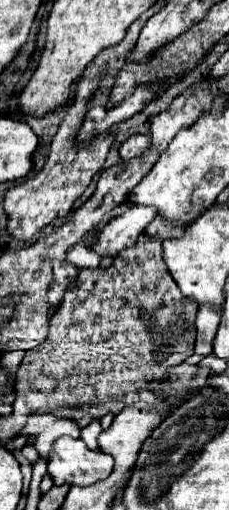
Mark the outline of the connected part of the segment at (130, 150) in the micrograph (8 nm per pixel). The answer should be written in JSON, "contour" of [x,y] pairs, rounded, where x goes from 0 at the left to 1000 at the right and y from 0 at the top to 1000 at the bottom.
{"contour":[[[572,267],[528,282],[520,306],[528,314],[572,314],[590,306],[616,306],[651,290],[651,282],[659,282],[651,267]]]}

